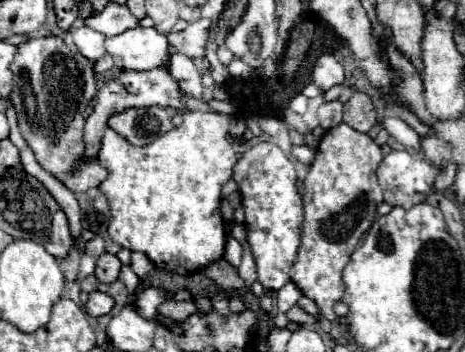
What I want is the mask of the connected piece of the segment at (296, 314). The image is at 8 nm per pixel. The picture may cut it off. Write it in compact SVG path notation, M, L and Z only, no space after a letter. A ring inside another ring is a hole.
M293 306L293 308L287 312L287 318L289 318L291 322L299 322L301 326L305 326L305 324L315 324L315 322L317 322L315 316L307 314L307 312L301 310L299 306Z

